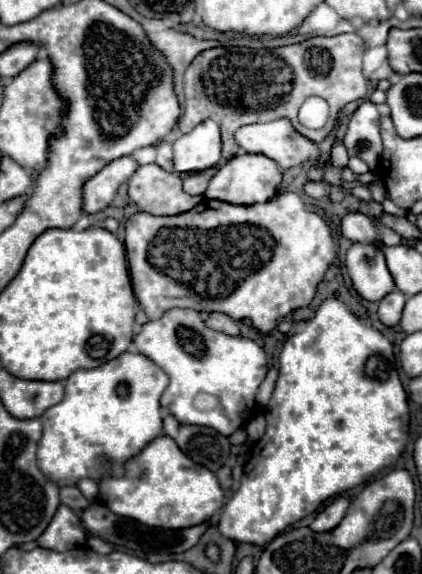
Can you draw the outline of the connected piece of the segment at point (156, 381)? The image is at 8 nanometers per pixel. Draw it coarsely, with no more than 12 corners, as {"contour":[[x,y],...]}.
{"contour":[[124,352],[42,414],[40,470],[100,478],[162,434],[168,376]]}

